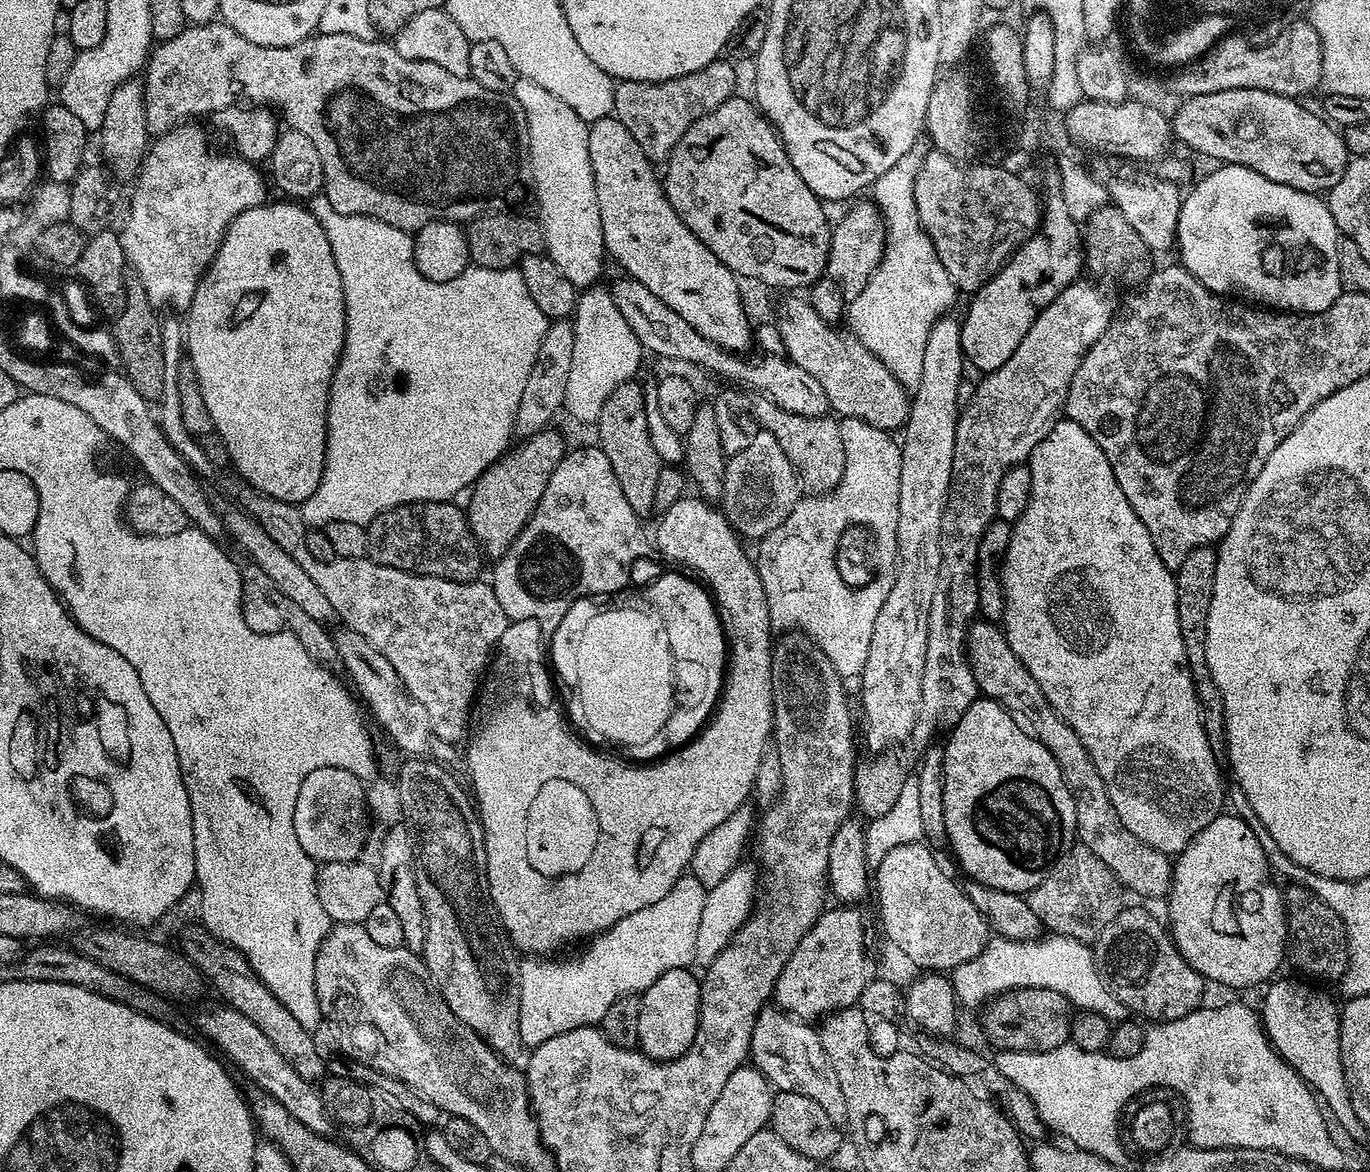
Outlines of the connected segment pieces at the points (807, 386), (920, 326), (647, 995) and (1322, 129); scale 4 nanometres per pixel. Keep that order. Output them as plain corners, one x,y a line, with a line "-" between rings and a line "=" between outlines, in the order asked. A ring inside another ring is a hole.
631,278
623,279
610,284
610,291
618,310
622,310
622,318
626,318
630,330
634,330
640,347
645,353
653,352
654,355
661,356
664,360
681,360
684,364
697,364
698,367
706,368
724,380
733,380
736,383
733,385
743,386
745,389
753,388
763,399
773,400
778,406
782,406
782,410
790,410
790,414
829,415
826,390
822,390
822,386
818,386
815,378
810,378
806,370
802,370
791,360
784,356
767,354
747,356
726,350
702,338
702,334
698,334
698,330
694,330
694,326
690,326
686,318
674,314
674,310
670,310
670,306
666,306
662,298
650,294
650,290
642,286
642,282
=
917,146
911,148
898,163
890,166
886,174
882,174
870,189
871,199
880,210
880,217
884,220
884,256
880,259
880,265
874,270
866,290
858,294
846,304
846,323
848,322
851,335
870,350
898,378
903,388
915,390
918,382
922,382
922,358
926,355
926,337
930,334
930,326
939,316
945,315
948,308
958,297
958,289
953,284
950,274
942,266
942,262
936,256
934,246
930,238
925,234
923,226
918,218
918,210
914,202
914,184
921,162
926,155
925,149
=
675,968
640,996
638,1048
652,1060
677,1060
694,1042
700,1025
700,980
688,968
=
1218,90
1218,94
1198,94
1181,99
1176,113
1171,113
1172,135
1188,148
1193,148
1200,156
1209,156
1220,164
1246,166
1270,182
1282,182
1294,190
1327,193
1342,178
1350,153
1344,145
1344,137
1323,115
1303,108
1299,99
1274,94
1270,90

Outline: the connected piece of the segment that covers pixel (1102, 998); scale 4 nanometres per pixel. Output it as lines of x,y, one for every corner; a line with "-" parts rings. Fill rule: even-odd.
1044,934
1035,940
1008,940
1004,936
993,935
978,956
951,969
950,979
956,992
956,999
960,1002
964,1002
967,996
995,998
1001,992
1014,988
1049,988
1058,990
1058,994
1065,996
1069,1004
1083,1006
1088,1010
1116,1010
1121,1007
1118,998
1108,989
1108,982
1101,973
1100,965
1096,963
1093,949
1085,941
1075,940
1069,936

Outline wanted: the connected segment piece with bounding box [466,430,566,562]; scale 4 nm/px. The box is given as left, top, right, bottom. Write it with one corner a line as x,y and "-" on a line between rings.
545,430
536,436
529,436
520,445
500,457
491,468
487,468
476,479
470,489
466,515
470,530
476,533
476,542
481,553
495,562
510,550
510,546
522,534
526,522
534,514
542,494
546,494
546,482
550,474
562,462
566,451
564,440
553,430

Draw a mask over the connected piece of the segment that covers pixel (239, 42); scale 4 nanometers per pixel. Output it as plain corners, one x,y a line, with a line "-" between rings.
213,22
211,24
198,24
193,26
185,26
181,32
174,38
169,40
159,41
153,47
146,67
142,72
142,79
144,82
144,109
146,110
146,126
149,133
153,137
159,138
164,133
169,132
170,129
176,128
178,125
191,121
193,118
200,118
196,116
207,117
213,112
221,112
224,108
231,108
239,105
241,102
251,102
256,106
275,106
277,109
284,108
283,119
288,119
287,127
293,132
301,132
306,134
306,138
310,138
310,142
314,142
314,150
318,150
318,158
322,158
322,174
324,175
324,186
322,194
330,202
330,206
334,206
334,210
338,210
338,214
358,214
359,216
369,216
378,222
386,222
390,226
400,228
409,234
415,233
422,226
426,226
435,220
451,220
453,222
467,222
474,219
476,216
487,216
490,212
507,212
509,210
519,209
519,204
524,199
529,199
530,192
526,185
529,183
532,175
532,167
528,161
528,131
526,130
526,114
522,110
522,106
518,106
518,102
513,96
507,92
495,92
494,90
486,90
486,86
478,86
478,82
474,82
471,76
459,76
458,74
450,74
450,70
442,70
442,66
434,66
434,62
418,62
410,58
402,58
402,54
398,54
398,50
391,43
388,44
384,38
377,38
374,40
367,40
366,38
350,38
350,34
313,34
307,36
302,42
298,42
289,48
275,48
274,46
258,46
258,42
250,42
250,38
242,38
242,34
238,34
238,30
234,30
230,25
223,22

